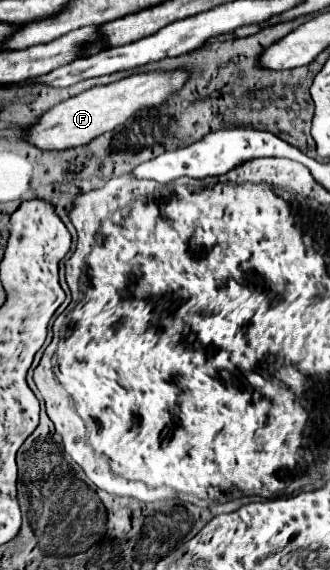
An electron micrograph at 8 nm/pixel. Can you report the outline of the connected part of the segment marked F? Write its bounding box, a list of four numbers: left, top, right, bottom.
[26,68,192,150]

